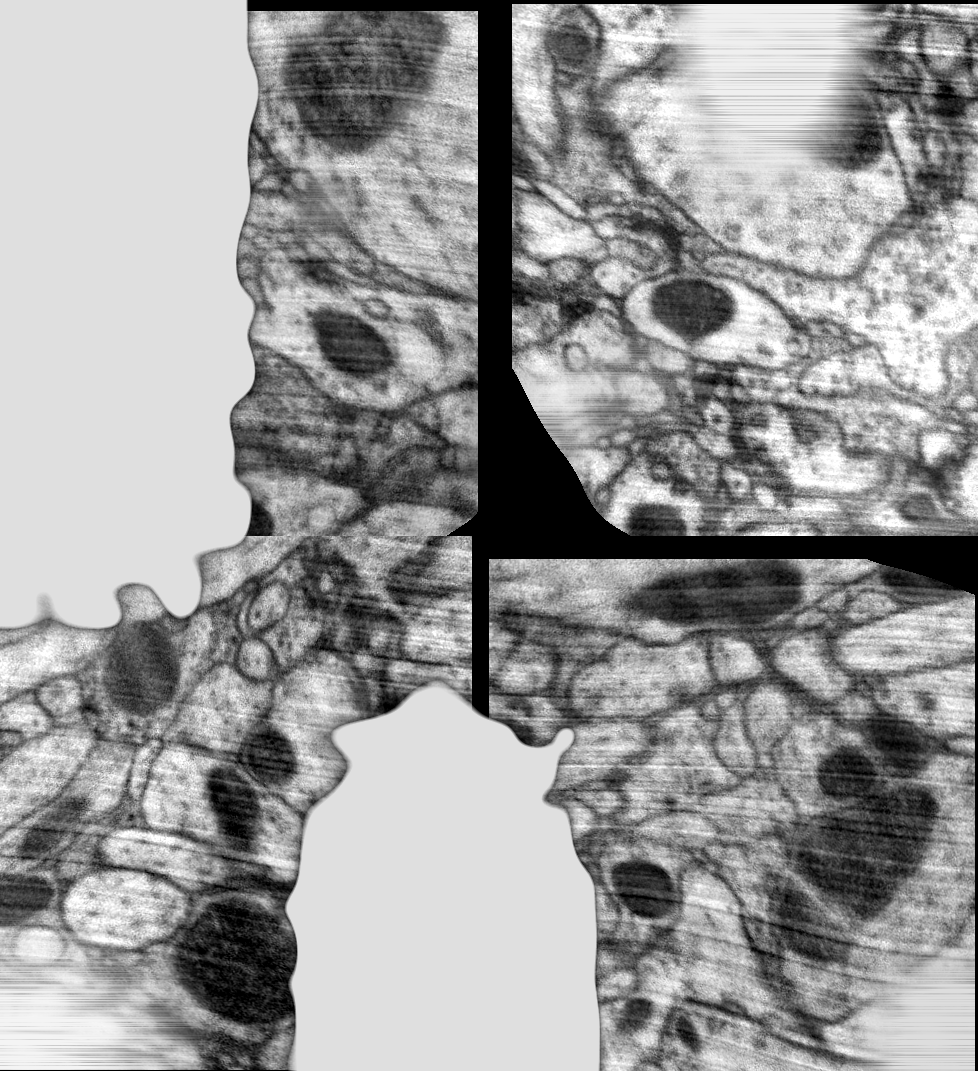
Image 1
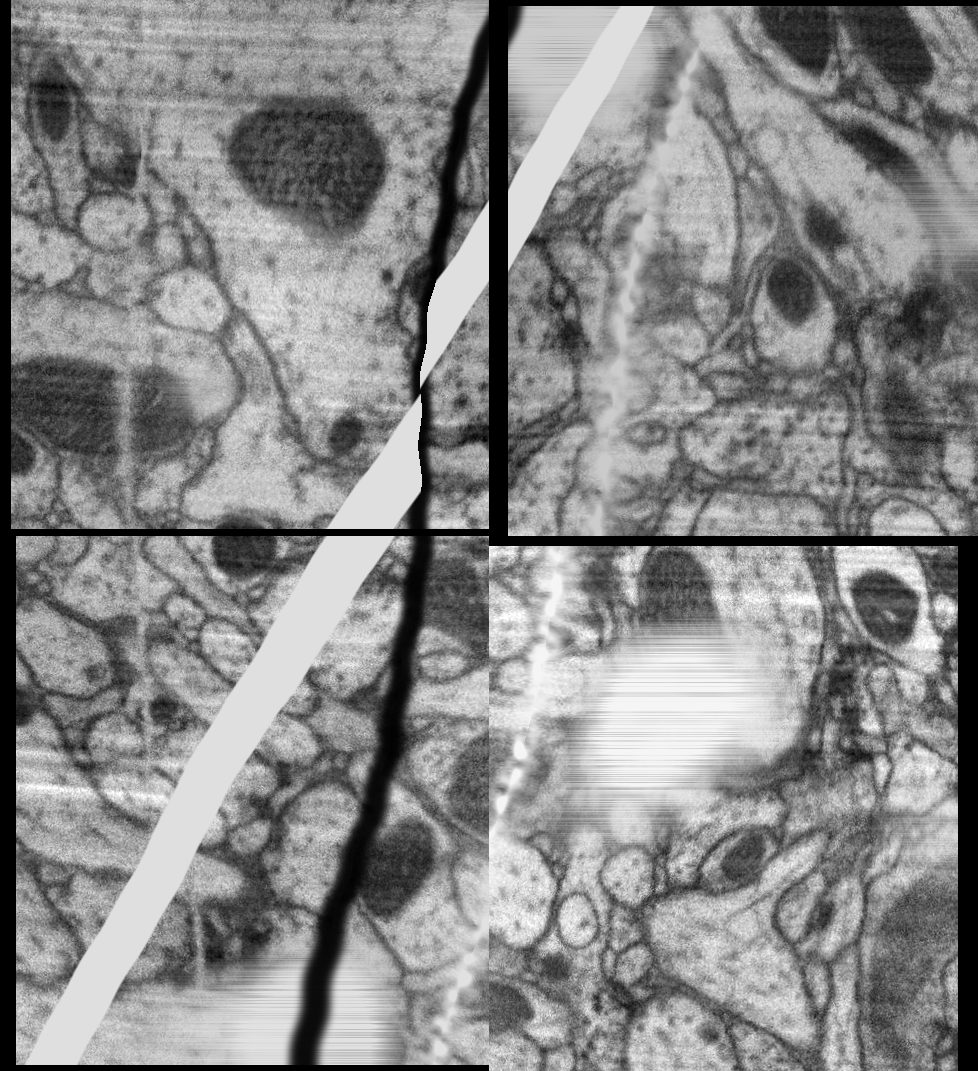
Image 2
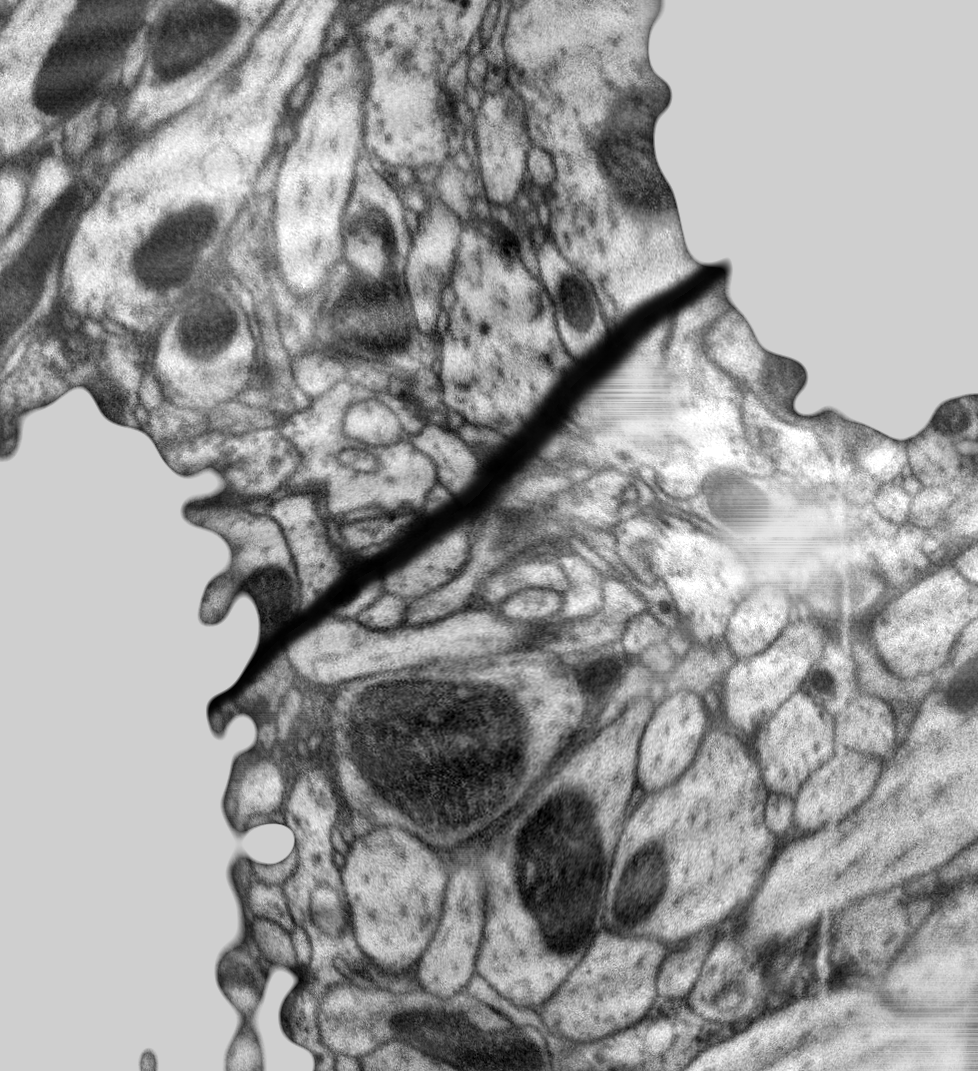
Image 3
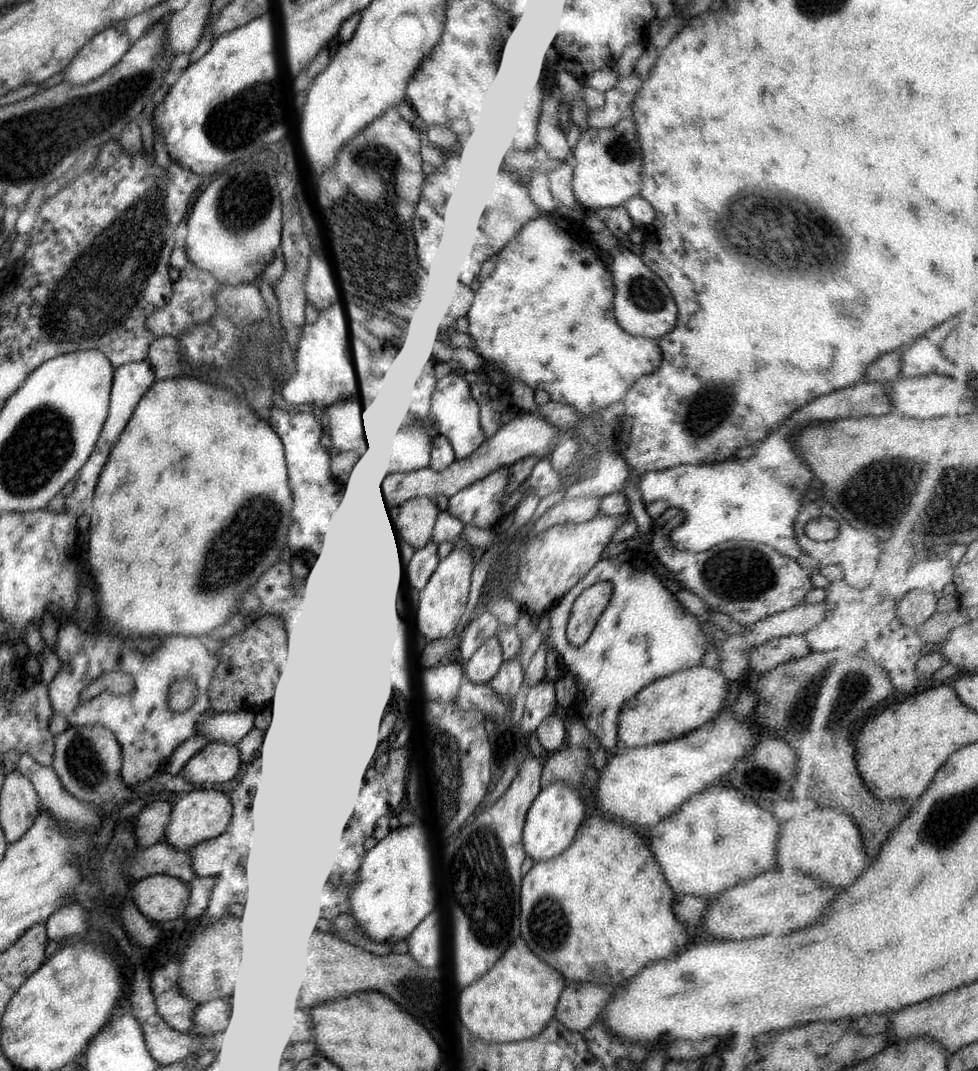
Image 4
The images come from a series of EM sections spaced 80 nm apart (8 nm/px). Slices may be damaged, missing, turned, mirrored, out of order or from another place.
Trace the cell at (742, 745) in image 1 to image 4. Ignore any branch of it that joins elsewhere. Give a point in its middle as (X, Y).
(918, 606)

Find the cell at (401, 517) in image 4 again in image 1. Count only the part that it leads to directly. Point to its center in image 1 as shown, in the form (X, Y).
(942, 45)

